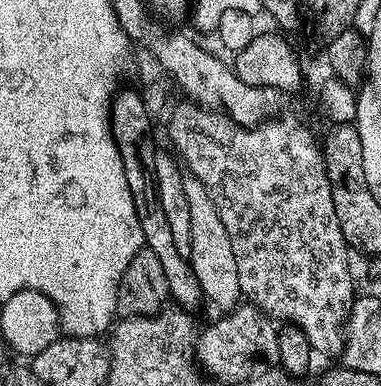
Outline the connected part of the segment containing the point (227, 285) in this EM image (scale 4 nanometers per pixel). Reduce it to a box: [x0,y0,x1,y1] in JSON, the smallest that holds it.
[184,178,243,313]

